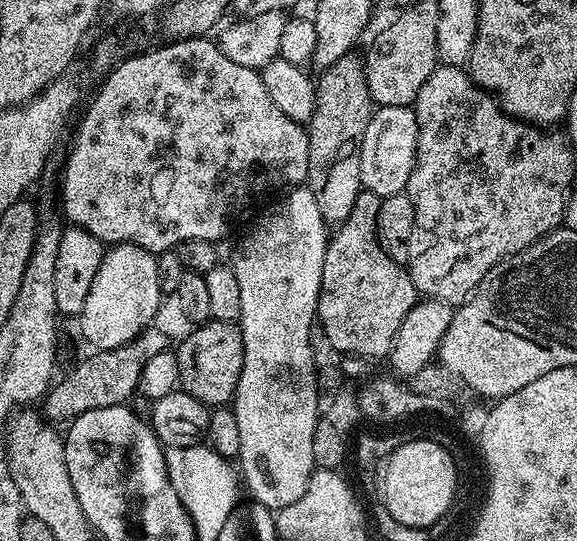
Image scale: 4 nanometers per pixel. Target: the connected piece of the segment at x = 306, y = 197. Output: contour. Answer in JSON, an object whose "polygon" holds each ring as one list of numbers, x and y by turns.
{"polygon":[[297,186,286,196,285,202,277,210,263,215,242,240,241,246,235,252,233,267,237,274,237,286,241,286,241,314,237,321,243,345,245,346,245,362,241,366,241,378,237,382,237,390,233,401,233,411,237,418,237,426,241,430,241,450,237,457,238,467,241,469,241,478,245,483,246,491,252,492,254,503,263,505,270,510,278,510,297,502,301,494,309,486,309,478,315,472,315,459,313,458,313,430,321,418,318,408,319,378,317,365,315,366,315,352,311,349,311,327,317,324,317,313,319,310,319,291,321,290,321,270,325,266,325,250,329,239,329,228,321,218,320,207,313,196,310,188]]}

